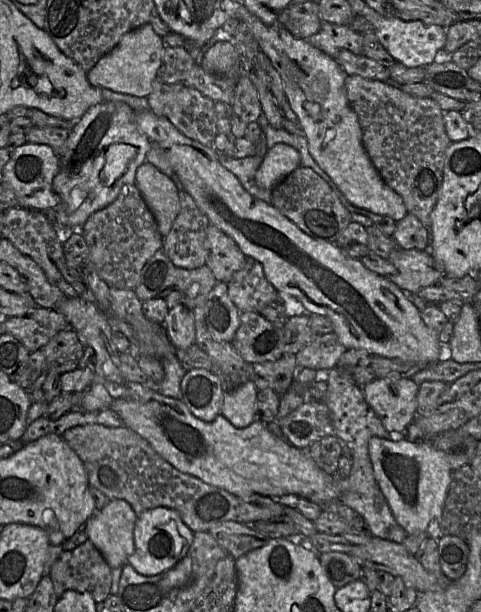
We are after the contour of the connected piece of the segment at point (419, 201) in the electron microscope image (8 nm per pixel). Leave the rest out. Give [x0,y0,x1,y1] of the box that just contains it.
[345,75,451,228]

